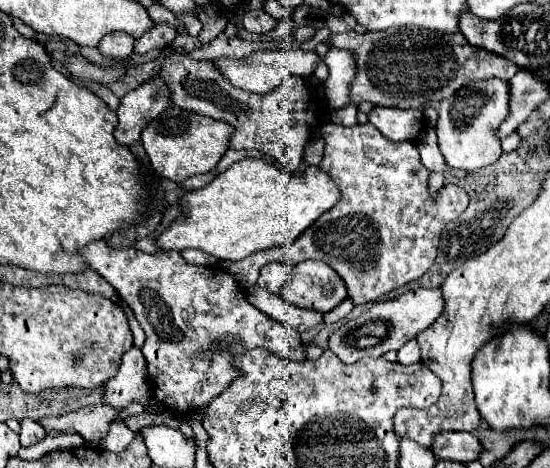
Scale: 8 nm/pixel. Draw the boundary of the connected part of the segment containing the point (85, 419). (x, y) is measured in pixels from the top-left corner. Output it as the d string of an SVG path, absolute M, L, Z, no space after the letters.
M89 405L89 407L83 407L83 409L69 413L69 415L43 417L37 423L45 431L57 431L57 433L75 431L85 441L97 441L107 435L109 425L115 415L117 415L117 411L109 405Z

